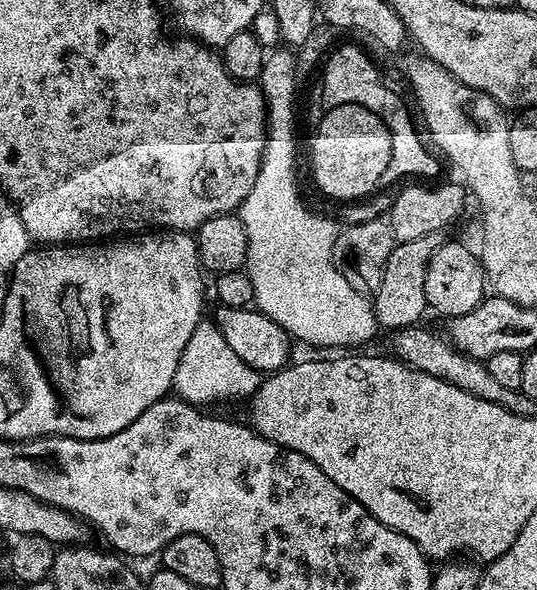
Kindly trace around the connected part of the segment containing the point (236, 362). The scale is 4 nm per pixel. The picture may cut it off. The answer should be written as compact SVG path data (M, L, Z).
M203 322L196 326L196 330L192 330L192 338L188 338L184 354L180 354L180 366L176 366L173 391L177 399L203 406L202 404L218 404L221 400L234 400L237 396L249 398L259 383L258 371L242 361L233 352L232 346L224 342L224 334L220 334L217 324Z

